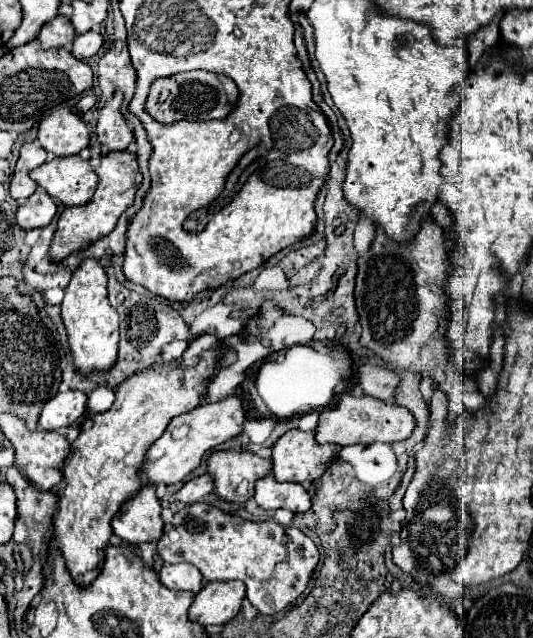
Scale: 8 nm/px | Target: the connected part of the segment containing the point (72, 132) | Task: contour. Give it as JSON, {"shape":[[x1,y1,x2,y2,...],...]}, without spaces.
{"shape":[[56,109,38,127,38,143,58,157,78,155,90,143,88,125,70,109]]}

